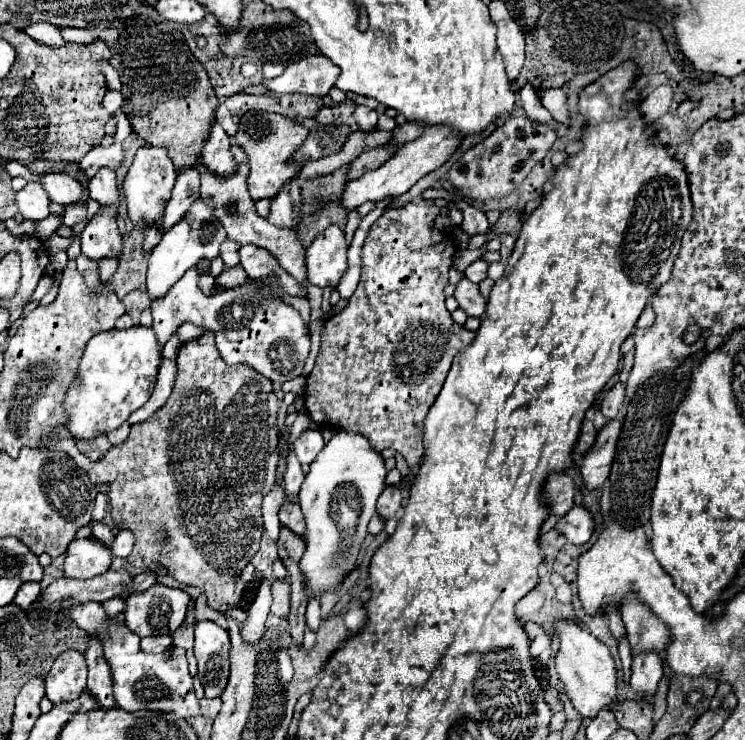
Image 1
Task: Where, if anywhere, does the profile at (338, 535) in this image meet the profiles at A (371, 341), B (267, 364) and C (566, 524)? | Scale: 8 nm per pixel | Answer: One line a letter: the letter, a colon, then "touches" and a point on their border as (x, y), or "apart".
A: touches (363, 435)
B: apart
C: apart

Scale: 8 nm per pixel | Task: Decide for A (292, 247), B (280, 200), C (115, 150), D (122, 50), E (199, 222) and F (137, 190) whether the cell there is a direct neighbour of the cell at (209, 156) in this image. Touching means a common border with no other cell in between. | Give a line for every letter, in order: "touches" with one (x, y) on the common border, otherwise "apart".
A: touches (213, 170)
B: apart
C: apart
D: touches (206, 137)
E: apart
F: apart

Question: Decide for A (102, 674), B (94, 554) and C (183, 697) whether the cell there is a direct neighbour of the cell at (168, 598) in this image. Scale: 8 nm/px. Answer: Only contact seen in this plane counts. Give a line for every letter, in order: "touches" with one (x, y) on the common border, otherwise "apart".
A: apart
B: apart
C: touches (131, 630)

